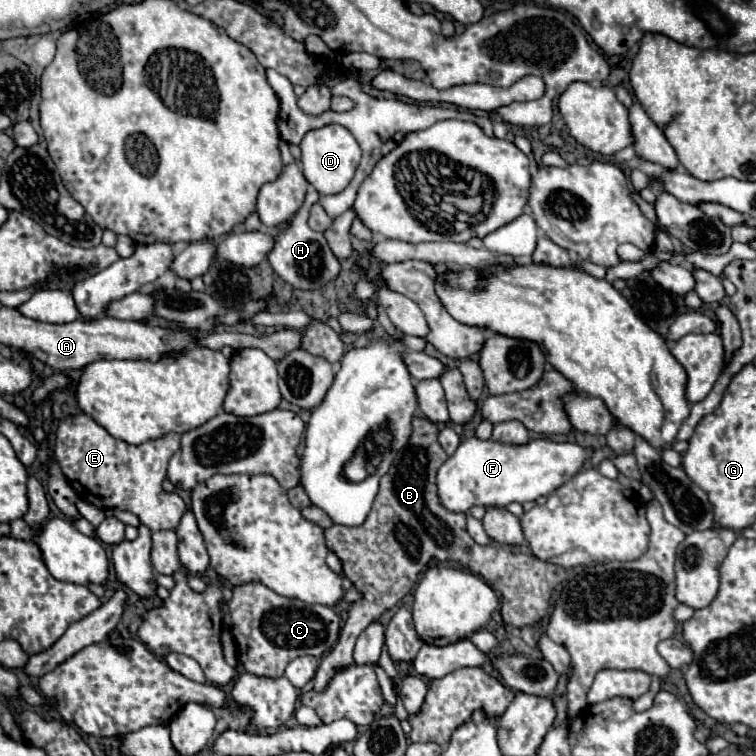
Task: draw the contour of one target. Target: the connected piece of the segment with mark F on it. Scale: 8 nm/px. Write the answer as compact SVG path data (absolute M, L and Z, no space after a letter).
M469 438L459 444L453 456L449 456L437 470L439 502L451 510L467 514L471 506L507 506L511 502L529 502L541 496L549 496L553 490L569 482L581 472L583 462L593 450L581 448L571 442L551 442L547 438L533 440L523 446L509 446L493 440Z

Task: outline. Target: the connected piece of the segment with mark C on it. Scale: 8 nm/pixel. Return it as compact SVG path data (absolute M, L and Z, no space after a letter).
M249 582L233 588L231 598L231 632L237 642L241 666L261 678L279 678L287 662L299 656L323 656L339 638L341 618L333 608L307 604L297 598L285 598L261 582Z

